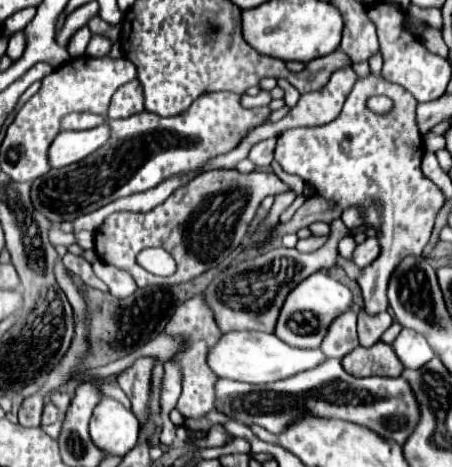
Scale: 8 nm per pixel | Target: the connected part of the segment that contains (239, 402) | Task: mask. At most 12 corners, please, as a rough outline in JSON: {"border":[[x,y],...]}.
{"border":[[341,360],[273,384],[219,380],[215,408],[283,434],[305,416],[405,444],[419,408],[399,378]]}

